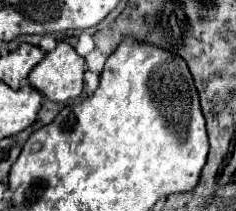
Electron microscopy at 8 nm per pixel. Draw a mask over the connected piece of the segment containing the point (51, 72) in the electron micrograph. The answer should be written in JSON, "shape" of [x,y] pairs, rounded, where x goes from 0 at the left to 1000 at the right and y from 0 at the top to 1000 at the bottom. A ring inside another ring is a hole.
{"shape":[[[250,199],[242,227],[199,246],[174,303],[140,322],[140,341],[123,351],[123,398],[157,417],[182,455],[199,455],[216,483],[275,483],[326,464],[352,436],[352,341],[360,341],[360,284],[318,246],[301,209]]]}

